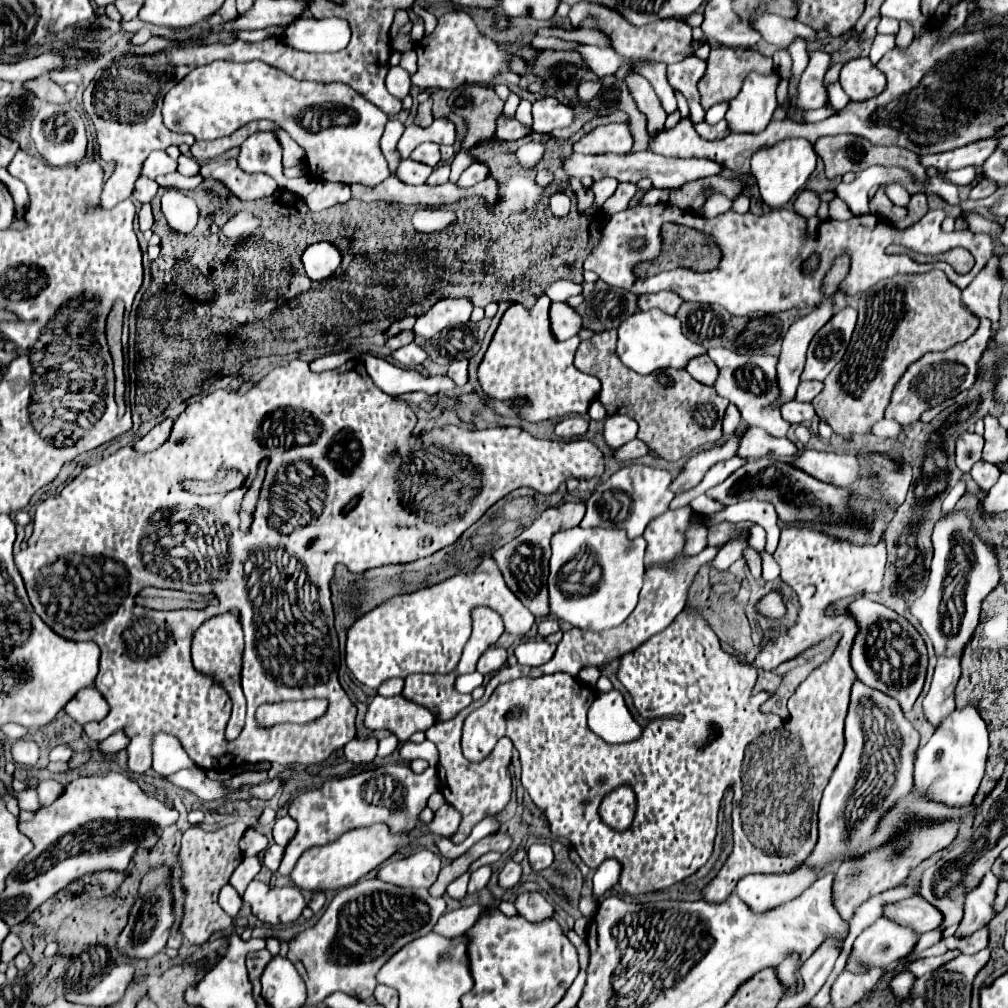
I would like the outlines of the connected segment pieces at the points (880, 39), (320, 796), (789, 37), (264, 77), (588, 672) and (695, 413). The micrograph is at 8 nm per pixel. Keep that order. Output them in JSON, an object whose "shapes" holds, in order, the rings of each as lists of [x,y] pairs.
{"shapes":[[[[877,34],[870,50],[869,58],[876,65],[880,59],[895,47],[895,35]]],[[[392,764],[392,766],[376,766],[372,770],[364,770],[346,778],[334,778],[324,782],[316,790],[302,792],[290,804],[288,810],[288,814],[298,822],[298,830],[284,850],[284,858],[278,868],[278,874],[290,876],[302,852],[306,852],[312,846],[330,844],[338,840],[338,836],[354,828],[388,824],[388,830],[392,834],[414,830],[420,812],[426,808],[428,798],[436,790],[438,790],[436,768],[426,768],[422,774],[416,774],[410,770],[410,766]]],[[[764,14],[756,22],[758,32],[762,32],[762,38],[778,48],[788,48],[796,38],[804,38],[806,42],[816,40],[816,32],[798,20],[784,20],[776,14]]],[[[218,60],[192,70],[178,82],[164,96],[162,116],[166,128],[192,134],[196,140],[216,140],[252,120],[270,120],[304,148],[310,178],[346,186],[376,186],[390,176],[386,158],[378,146],[388,116],[340,82],[302,82],[264,62],[236,64]]],[[[590,666],[590,668],[582,668],[582,674],[578,674],[576,678],[578,678],[584,686],[588,686],[588,688],[596,688],[596,680],[598,680],[598,676],[600,676],[598,668]]],[[[616,330],[598,332],[590,340],[584,340],[578,346],[578,350],[576,350],[574,366],[580,372],[592,374],[592,376],[596,376],[600,380],[602,388],[600,388],[598,400],[606,408],[606,414],[608,416],[612,416],[612,414],[626,414],[626,416],[634,418],[638,422],[638,426],[640,426],[638,440],[648,444],[650,452],[654,452],[656,456],[664,458],[666,462],[676,462],[680,458],[686,458],[696,448],[700,448],[700,446],[704,446],[708,442],[716,442],[716,440],[722,438],[722,416],[724,416],[724,410],[728,406],[728,400],[718,396],[712,386],[696,382],[692,376],[688,376],[686,370],[666,368],[666,370],[656,370],[656,372],[652,372],[648,376],[632,372],[616,356]]]]}

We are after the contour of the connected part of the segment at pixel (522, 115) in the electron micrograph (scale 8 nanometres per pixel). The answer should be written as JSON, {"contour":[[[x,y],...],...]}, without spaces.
{"contour":[[[520,100],[520,104],[518,104],[518,108],[516,108],[516,114],[514,114],[514,118],[518,120],[518,122],[522,122],[522,124],[526,124],[526,126],[530,126],[530,118],[532,118],[532,114],[530,114],[530,108],[532,108],[532,102],[530,100]]]}

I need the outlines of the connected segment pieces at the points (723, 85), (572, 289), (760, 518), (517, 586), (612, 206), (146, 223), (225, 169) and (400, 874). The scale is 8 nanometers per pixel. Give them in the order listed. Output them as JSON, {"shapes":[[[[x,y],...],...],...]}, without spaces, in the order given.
{"shapes":[[[[714,48],[710,52],[710,58],[708,58],[708,72],[698,84],[700,96],[702,96],[702,108],[708,110],[716,102],[732,100],[740,92],[744,78],[752,70],[756,70],[758,74],[772,74],[774,72],[772,58],[766,58],[766,56],[762,56],[760,52],[756,52],[752,48]]],[[[558,280],[558,282],[552,282],[550,286],[546,286],[546,290],[544,290],[544,294],[552,300],[552,302],[562,302],[562,300],[566,300],[568,296],[576,296],[576,294],[580,294],[582,290],[580,290],[580,284],[574,284],[574,282],[570,282],[570,280]]],[[[746,500],[746,502],[738,502],[732,506],[726,506],[720,512],[708,514],[702,518],[702,524],[706,528],[720,524],[720,522],[744,522],[750,520],[754,524],[760,524],[766,530],[766,552],[774,554],[776,546],[778,546],[778,536],[780,536],[780,528],[778,528],[778,516],[776,510],[770,502],[764,500]]],[[[566,502],[558,508],[548,508],[542,512],[542,516],[526,528],[520,536],[516,536],[512,542],[502,546],[494,552],[494,560],[498,562],[498,568],[506,580],[506,586],[516,594],[516,598],[536,616],[548,616],[548,560],[550,560],[550,538],[558,530],[574,528],[580,524],[584,516],[584,504],[580,502]]],[[[629,182],[619,183],[614,194],[604,203],[604,213],[612,216],[627,209],[630,200],[637,193],[637,191],[638,187],[636,186],[636,184]]],[[[144,204],[142,208],[140,208],[140,212],[138,212],[138,222],[140,222],[140,230],[142,232],[146,232],[146,230],[150,230],[152,228],[152,210],[150,210],[150,204]]],[[[210,160],[200,170],[202,178],[216,178],[230,188],[240,200],[258,200],[276,192],[276,182],[264,174],[244,174],[236,160]]],[[[420,850],[400,860],[382,864],[376,872],[378,880],[404,888],[430,888],[440,872],[440,856],[430,850]]]]}

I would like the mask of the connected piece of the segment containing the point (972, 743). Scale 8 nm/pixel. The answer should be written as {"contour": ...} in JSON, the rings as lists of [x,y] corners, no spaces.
{"contour":[[[966,704],[962,710],[954,710],[944,718],[928,744],[918,752],[914,764],[914,786],[918,792],[926,790],[948,806],[970,804],[984,778],[988,758],[988,730],[974,704]]]}

